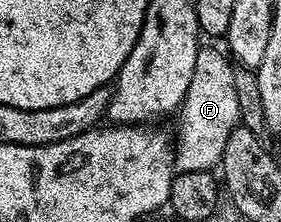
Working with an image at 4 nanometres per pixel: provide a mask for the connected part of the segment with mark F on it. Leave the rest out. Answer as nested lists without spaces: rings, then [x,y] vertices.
[[[208,45],[201,46],[195,61],[190,89],[187,90],[187,96],[178,113],[180,135],[176,137],[172,157],[172,167],[177,174],[217,168],[223,160],[223,151],[230,139],[230,133],[240,125],[238,97],[234,87],[235,68],[227,54],[221,51]]]

